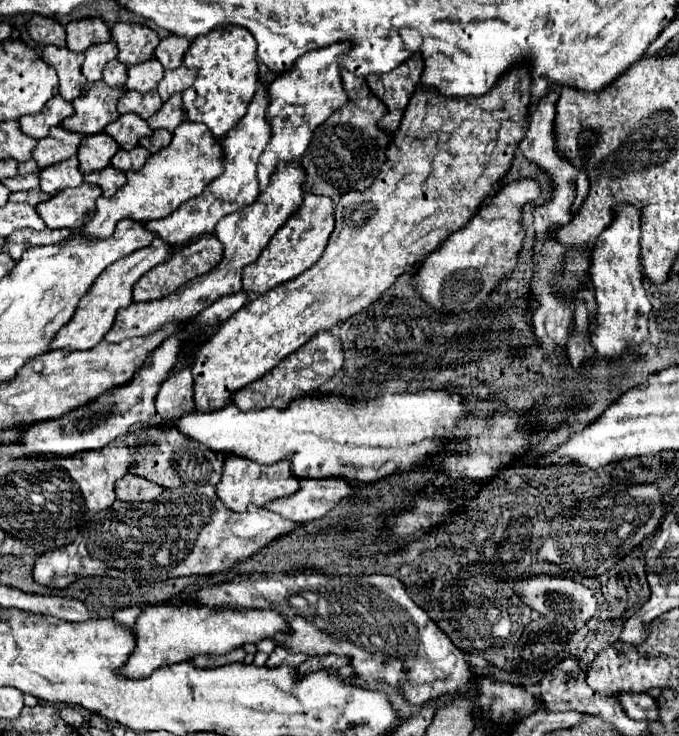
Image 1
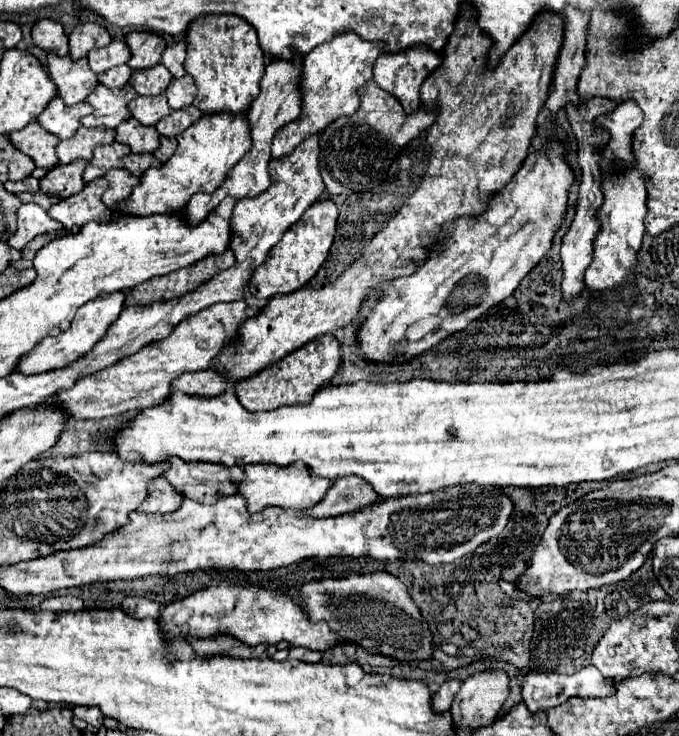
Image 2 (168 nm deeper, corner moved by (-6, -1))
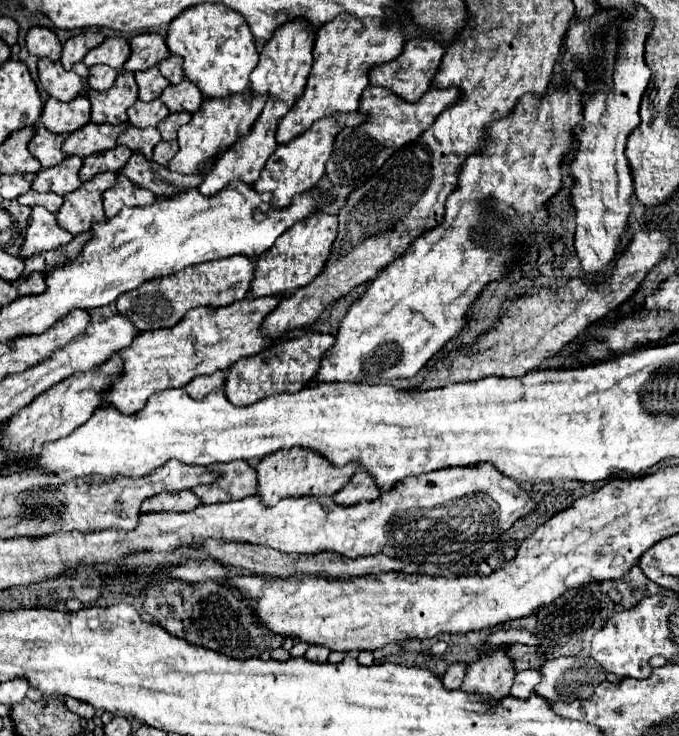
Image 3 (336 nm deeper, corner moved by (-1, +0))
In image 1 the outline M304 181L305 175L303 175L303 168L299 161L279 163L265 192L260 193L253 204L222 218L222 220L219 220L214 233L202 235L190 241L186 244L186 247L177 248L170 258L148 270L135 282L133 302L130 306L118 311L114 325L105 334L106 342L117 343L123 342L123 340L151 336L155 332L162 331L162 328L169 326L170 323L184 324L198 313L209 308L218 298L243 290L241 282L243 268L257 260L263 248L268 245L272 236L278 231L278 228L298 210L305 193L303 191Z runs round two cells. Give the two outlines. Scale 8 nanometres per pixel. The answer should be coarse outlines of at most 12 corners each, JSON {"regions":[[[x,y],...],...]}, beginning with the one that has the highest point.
{"regions":[[[299,161],[279,163],[253,204],[219,220],[220,263],[169,296],[119,310],[106,342],[184,324],[243,290],[305,193]],[[202,235],[133,286],[133,301],[169,296],[215,268],[223,244]]]}

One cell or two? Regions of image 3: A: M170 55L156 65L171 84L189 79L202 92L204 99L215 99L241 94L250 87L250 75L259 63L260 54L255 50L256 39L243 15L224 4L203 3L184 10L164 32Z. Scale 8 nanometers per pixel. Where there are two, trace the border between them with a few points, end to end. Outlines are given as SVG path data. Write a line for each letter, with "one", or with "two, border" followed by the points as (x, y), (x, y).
A: two, border (170, 54), (175, 53), (181, 59), (181, 69), (186, 78)

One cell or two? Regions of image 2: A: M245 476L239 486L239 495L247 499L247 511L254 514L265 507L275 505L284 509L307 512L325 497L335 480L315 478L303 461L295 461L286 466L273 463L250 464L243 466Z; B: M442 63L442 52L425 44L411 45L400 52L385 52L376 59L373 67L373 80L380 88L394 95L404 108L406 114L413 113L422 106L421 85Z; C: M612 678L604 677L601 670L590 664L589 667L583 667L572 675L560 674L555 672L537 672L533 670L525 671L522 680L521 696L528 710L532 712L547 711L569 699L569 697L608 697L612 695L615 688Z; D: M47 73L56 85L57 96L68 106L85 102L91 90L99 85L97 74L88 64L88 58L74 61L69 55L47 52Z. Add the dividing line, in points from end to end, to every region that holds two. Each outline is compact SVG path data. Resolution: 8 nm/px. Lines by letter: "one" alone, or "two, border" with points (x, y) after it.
A: one
B: one
C: one
D: one

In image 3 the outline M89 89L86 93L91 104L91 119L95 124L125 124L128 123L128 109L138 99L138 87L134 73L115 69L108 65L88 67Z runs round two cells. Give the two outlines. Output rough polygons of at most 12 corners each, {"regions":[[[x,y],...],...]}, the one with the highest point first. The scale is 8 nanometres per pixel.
{"regions":[[[88,67],[89,89],[103,92],[113,86],[122,69]],[[123,70],[111,88],[88,89],[90,121],[128,123],[138,99],[134,73]]]}

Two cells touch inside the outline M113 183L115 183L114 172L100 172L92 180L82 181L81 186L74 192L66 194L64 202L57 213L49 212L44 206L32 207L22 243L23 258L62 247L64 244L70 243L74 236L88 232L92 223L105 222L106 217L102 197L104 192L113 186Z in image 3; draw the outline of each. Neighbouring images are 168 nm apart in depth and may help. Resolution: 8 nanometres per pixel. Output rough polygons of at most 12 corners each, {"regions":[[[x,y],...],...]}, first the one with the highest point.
{"regions":[[[100,172],[66,194],[55,213],[74,237],[105,222],[102,197],[114,172]],[[32,207],[23,258],[57,249],[74,238],[55,213]]]}

